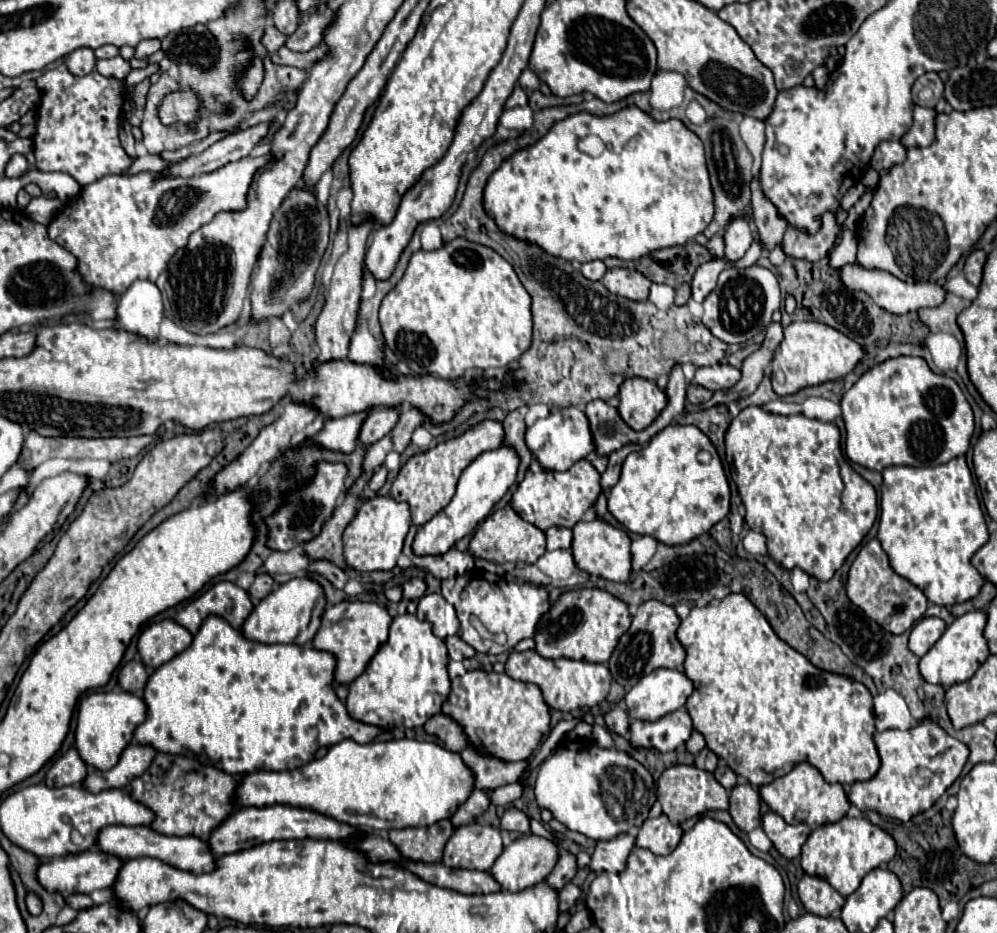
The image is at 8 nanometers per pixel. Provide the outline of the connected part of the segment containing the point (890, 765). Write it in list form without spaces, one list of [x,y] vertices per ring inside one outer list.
[[[924,718],[910,730],[884,730],[874,736],[880,754],[880,770],[868,782],[854,782],[848,798],[860,810],[874,810],[878,814],[908,822],[912,816],[926,812],[932,804],[954,784],[964,764],[968,762],[970,748],[946,734],[936,722]]]

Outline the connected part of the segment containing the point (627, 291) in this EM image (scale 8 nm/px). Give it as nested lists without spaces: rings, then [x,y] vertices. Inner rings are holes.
[[[610,268],[606,270],[602,284],[624,298],[630,300],[646,300],[648,298],[648,290],[652,286],[652,282],[638,274],[638,270],[628,270],[628,268]]]

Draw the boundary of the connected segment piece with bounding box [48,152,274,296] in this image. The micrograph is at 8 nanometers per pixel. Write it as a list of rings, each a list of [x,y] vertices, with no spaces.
[[[274,154],[264,156],[246,156],[238,162],[226,164],[214,172],[182,178],[182,176],[162,176],[158,172],[138,172],[130,176],[106,176],[90,186],[84,186],[78,198],[68,202],[64,210],[50,222],[48,236],[72,252],[78,260],[76,270],[82,280],[94,288],[110,290],[114,296],[120,296],[136,278],[156,282],[158,274],[166,270],[170,258],[186,246],[188,236],[200,226],[208,224],[218,212],[242,212],[248,206],[248,190],[254,180],[254,174],[262,170],[268,162],[274,160]]]

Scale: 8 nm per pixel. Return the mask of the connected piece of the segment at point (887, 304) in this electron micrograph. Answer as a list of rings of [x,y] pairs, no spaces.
[[[858,264],[842,266],[842,282],[850,290],[868,292],[880,308],[884,308],[892,314],[906,314],[906,312],[912,312],[912,310],[920,310],[924,306],[940,306],[946,300],[946,290],[944,290],[942,282],[912,282],[912,284],[908,284],[908,282],[902,282],[896,276],[888,274],[888,272],[866,270]]]

